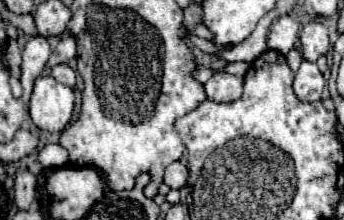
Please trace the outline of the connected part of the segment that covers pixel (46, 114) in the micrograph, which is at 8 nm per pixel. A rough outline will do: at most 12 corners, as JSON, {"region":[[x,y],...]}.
{"region":[[50,75],[34,81],[30,117],[42,131],[64,131],[74,91]]}

